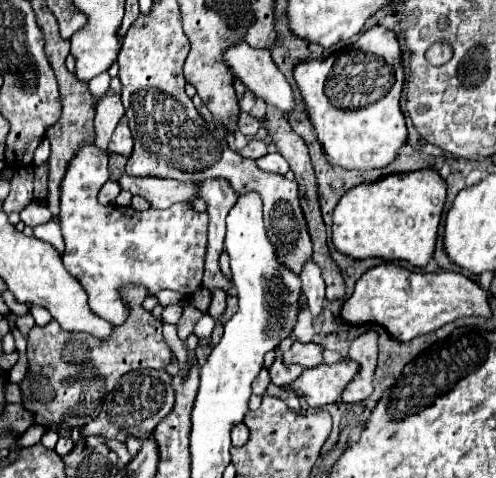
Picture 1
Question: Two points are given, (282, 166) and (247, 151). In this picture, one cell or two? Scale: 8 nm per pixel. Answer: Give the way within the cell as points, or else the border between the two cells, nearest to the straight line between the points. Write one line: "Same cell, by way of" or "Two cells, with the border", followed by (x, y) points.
Two cells, with the border (256, 161), (258, 160), (258, 158), (261, 158), (262, 156), (265, 156), (268, 153), (270, 146)

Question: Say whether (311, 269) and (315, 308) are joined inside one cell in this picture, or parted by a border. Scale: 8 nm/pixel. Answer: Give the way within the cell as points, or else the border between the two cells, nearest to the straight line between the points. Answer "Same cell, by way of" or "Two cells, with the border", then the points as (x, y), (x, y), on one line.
Same cell, by way of (313, 289)

